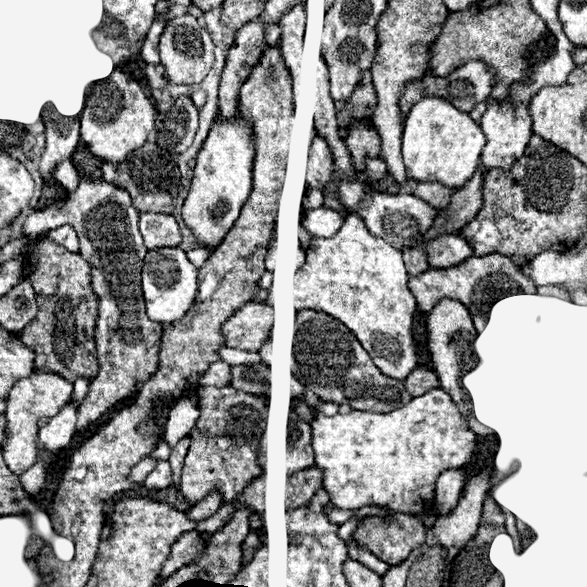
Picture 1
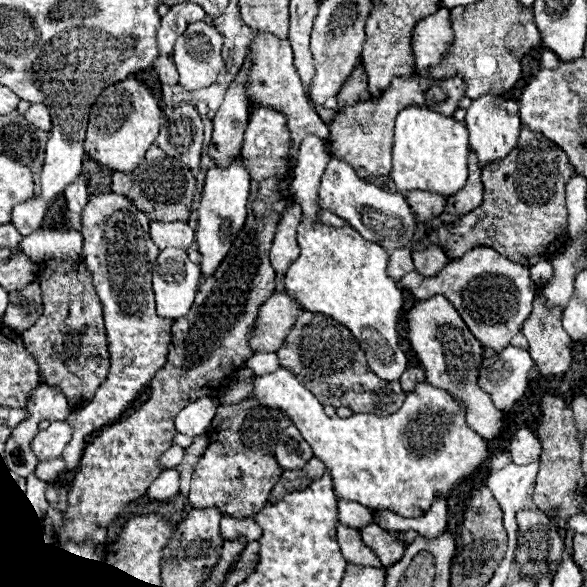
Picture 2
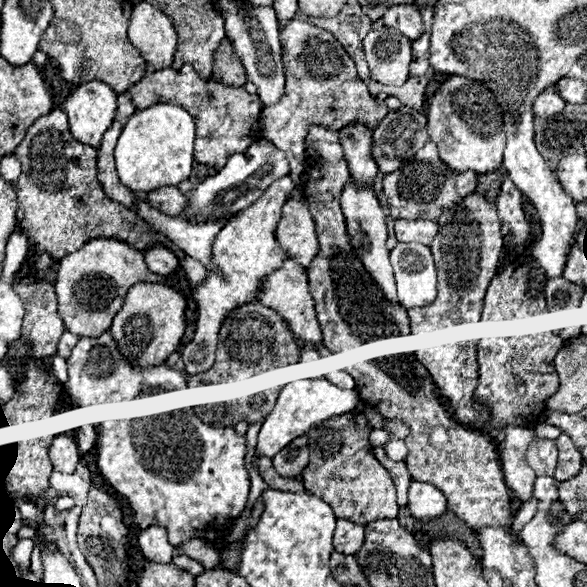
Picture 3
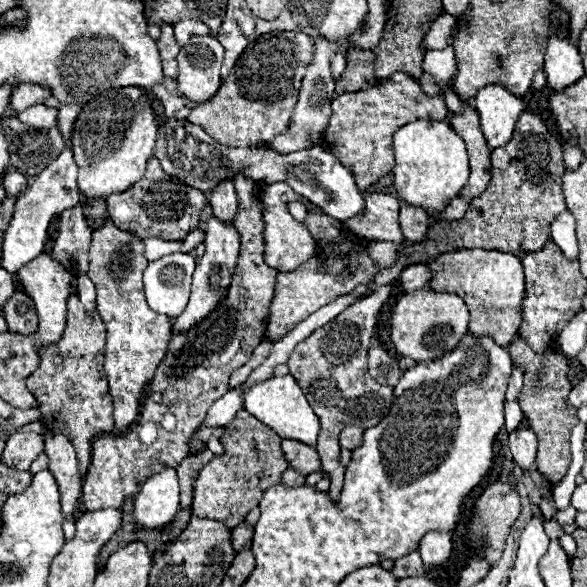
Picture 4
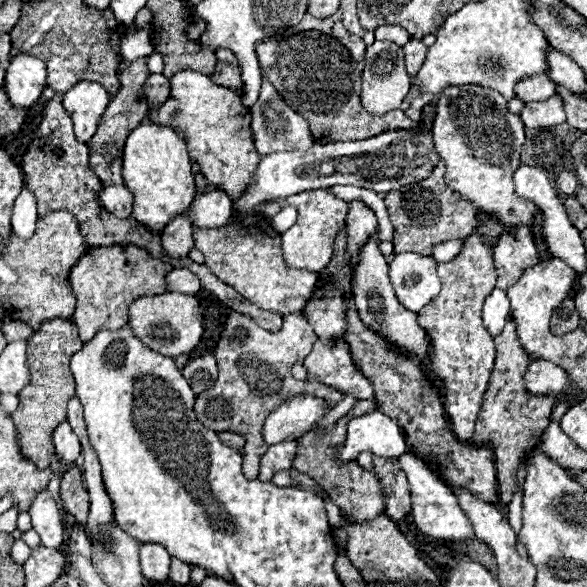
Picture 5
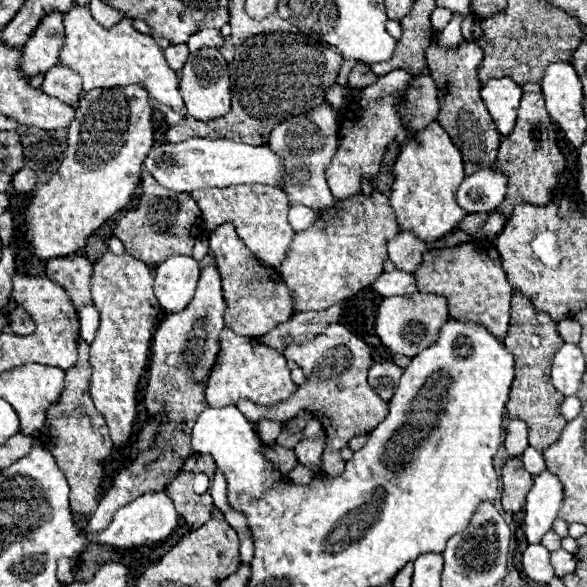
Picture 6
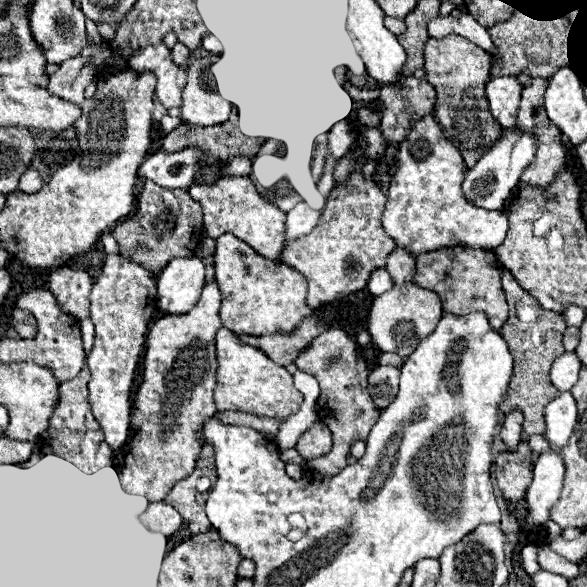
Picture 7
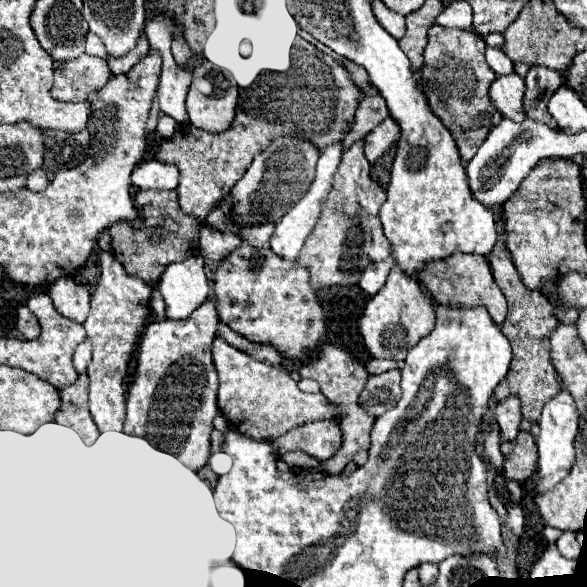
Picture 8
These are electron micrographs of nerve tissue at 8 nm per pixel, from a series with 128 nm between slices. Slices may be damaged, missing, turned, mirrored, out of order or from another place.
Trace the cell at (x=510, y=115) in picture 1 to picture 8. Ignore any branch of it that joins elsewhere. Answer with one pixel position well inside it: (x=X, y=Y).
(x=507, y=93)

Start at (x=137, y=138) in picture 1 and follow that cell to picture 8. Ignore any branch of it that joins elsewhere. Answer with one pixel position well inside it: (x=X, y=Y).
(x=38, y=238)

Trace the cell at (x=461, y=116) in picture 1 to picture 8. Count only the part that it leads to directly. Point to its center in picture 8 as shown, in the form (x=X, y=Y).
(x=430, y=213)

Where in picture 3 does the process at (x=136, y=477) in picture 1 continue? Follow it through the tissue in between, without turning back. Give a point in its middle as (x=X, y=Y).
(x=395, y=449)

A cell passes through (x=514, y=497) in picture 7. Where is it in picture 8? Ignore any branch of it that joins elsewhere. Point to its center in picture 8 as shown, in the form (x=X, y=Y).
(x=522, y=456)

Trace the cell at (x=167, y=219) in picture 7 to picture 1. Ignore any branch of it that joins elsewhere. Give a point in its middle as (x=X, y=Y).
(x=151, y=176)

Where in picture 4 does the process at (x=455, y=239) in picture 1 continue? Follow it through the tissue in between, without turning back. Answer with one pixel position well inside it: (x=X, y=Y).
(x=414, y=278)

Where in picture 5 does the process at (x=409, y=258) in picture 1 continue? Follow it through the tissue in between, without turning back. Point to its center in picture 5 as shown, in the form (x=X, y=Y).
(x=253, y=366)

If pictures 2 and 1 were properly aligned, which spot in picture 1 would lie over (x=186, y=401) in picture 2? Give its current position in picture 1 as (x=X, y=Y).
(x=176, y=400)

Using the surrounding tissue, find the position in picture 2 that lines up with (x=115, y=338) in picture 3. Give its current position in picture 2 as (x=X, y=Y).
(x=470, y=346)

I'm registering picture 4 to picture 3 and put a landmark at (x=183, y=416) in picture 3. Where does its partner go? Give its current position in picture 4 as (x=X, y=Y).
(x=404, y=409)

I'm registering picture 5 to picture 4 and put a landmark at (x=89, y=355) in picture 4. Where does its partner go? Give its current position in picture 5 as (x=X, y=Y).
(x=497, y=355)

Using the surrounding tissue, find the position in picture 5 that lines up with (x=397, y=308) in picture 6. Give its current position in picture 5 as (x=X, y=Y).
(x=189, y=308)

